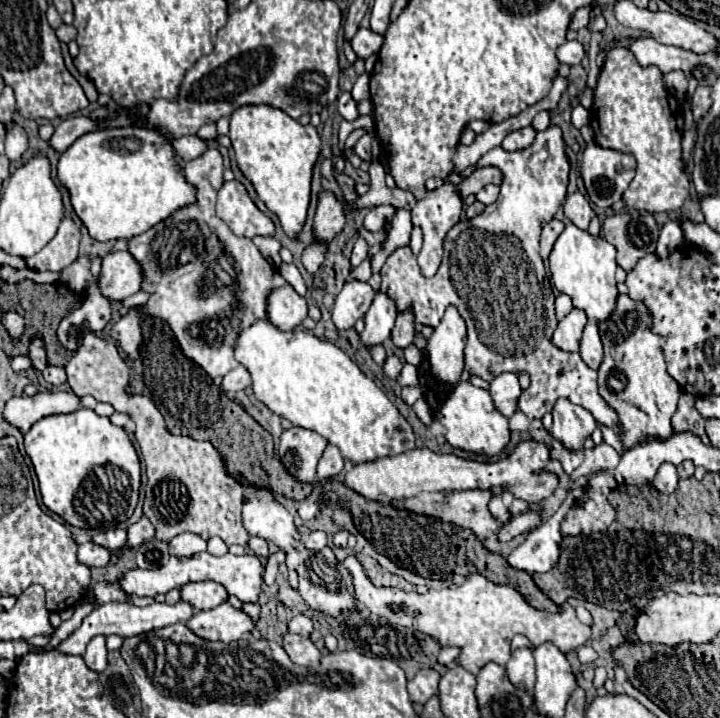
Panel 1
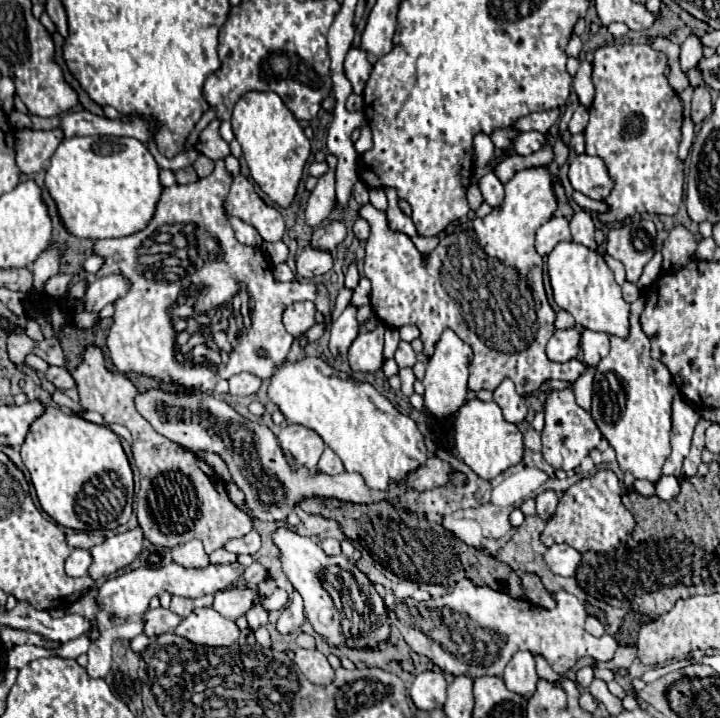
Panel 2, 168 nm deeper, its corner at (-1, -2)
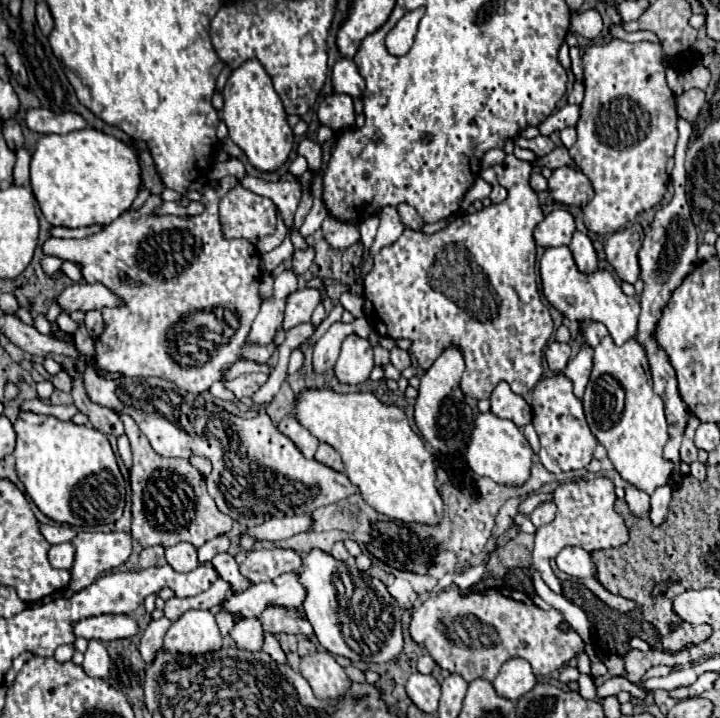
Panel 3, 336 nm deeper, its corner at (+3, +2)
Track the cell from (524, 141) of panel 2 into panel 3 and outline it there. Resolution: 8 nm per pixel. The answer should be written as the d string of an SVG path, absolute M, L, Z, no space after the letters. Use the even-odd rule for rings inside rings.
M519 136L519 138L515 138L515 144L517 146L521 146L521 148L527 148L527 150L531 150L531 152L535 152L535 156L545 156L545 154L549 154L553 148L555 148L555 144L551 142L551 138L549 136L535 136L535 138L523 138L523 136Z

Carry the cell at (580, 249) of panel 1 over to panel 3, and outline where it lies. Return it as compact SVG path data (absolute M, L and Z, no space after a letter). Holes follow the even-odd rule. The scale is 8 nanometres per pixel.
M553 246L547 248L541 258L541 280L543 280L545 298L565 318L573 322L585 322L585 320L603 322L617 346L625 344L629 338L635 336L637 318L639 318L639 300L625 296L615 276L609 270L595 270L591 274L585 274L575 266L573 254L567 246Z

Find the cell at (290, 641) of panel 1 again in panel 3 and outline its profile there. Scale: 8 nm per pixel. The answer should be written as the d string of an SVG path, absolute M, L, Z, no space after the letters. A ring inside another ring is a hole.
M315 652L301 658L301 676L311 684L317 698L343 696L351 680L329 652Z

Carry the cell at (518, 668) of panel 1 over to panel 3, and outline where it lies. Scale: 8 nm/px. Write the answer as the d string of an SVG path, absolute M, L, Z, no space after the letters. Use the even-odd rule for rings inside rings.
M511 658L501 666L499 676L493 680L493 686L499 696L509 700L519 700L523 694L533 690L537 676L531 670L531 664L525 658Z

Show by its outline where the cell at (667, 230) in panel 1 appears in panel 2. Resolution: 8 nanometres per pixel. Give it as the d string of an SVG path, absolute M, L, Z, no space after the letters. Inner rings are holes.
M657 252L653 256L653 260L645 266L645 270L643 270L643 274L641 274L639 282L637 282L637 288L643 292L647 286L653 286L657 282L657 278L659 278L659 270L661 270L661 254Z

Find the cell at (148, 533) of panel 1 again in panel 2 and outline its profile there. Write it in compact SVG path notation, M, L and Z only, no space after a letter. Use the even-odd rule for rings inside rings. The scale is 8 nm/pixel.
M141 528L105 538L101 544L97 544L89 550L91 558L93 558L93 562L89 566L89 576L93 580L97 580L97 578L109 576L109 574L129 566L139 556L141 546L143 546Z

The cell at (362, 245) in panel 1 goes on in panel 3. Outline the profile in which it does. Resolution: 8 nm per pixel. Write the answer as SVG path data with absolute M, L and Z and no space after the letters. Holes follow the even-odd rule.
M345 290L345 292L341 294L339 302L341 302L341 304L343 304L343 308L345 308L345 310L349 310L353 316L363 316L363 312L361 312L361 298L353 296L349 290Z

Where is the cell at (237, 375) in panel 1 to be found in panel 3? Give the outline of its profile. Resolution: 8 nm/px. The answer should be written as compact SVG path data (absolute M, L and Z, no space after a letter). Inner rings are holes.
M257 372L257 374L241 374L241 376L233 378L233 380L223 380L223 384L237 398L245 398L245 396L253 396L257 392L257 388L261 384L265 384L265 380L267 380L267 374Z

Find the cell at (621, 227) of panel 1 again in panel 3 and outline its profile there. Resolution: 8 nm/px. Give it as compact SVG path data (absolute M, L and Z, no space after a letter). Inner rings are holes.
M629 224L627 228L609 234L609 238L605 242L607 262L611 264L615 274L625 282L635 284L635 280L641 274L639 250L641 250L643 238L645 238L643 226L641 224Z

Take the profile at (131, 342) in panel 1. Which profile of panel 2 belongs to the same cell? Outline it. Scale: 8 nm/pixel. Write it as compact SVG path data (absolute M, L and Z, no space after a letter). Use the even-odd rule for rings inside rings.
M217 160L211 176L193 184L165 188L159 196L159 206L155 206L155 218L151 218L151 222L139 230L139 234L95 240L93 254L105 260L95 276L101 278L107 274L123 274L123 278L127 278L131 284L127 294L117 298L113 304L113 326L107 336L109 358L121 374L147 374L165 384L213 392L219 380L227 380L241 372L249 372L265 380L275 372L275 366L287 358L293 336L287 334L283 325L283 308L295 300L315 300L317 284L307 280L295 284L275 282L273 265L267 256L257 248L237 242L223 210L231 182L233 178L227 174L225 162ZM189 286L197 286L199 292L203 288L205 292L201 298L197 296L193 306L195 312L209 312L221 306L239 290L247 290L249 294L251 328L239 336L239 350L229 354L227 370L179 364L175 358L175 332L169 310L177 296ZM259 350L265 354L259 356Z

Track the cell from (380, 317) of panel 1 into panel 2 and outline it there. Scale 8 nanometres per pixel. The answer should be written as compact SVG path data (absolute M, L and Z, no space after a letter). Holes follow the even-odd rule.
M379 322L377 330L359 334L349 348L349 366L353 372L377 372L383 360L383 332L385 324Z

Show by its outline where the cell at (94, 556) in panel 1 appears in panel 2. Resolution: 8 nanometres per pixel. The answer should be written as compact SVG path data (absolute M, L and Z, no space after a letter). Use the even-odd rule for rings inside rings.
M71 550L67 562L65 562L65 574L79 578L87 576L87 568L91 564L91 554L87 550Z

